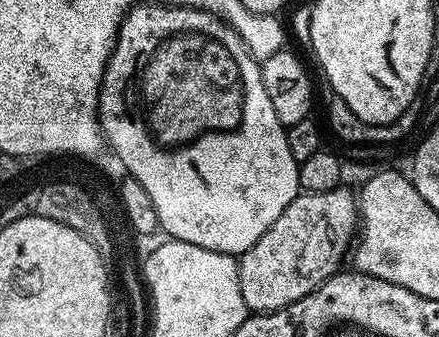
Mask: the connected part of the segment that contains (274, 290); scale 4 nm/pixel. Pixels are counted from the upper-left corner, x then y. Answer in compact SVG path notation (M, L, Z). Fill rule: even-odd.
M341 186L325 192L301 191L278 214L270 230L239 257L242 302L246 302L249 313L281 311L336 275L344 255L349 255L357 228L358 200L353 189L351 192Z

